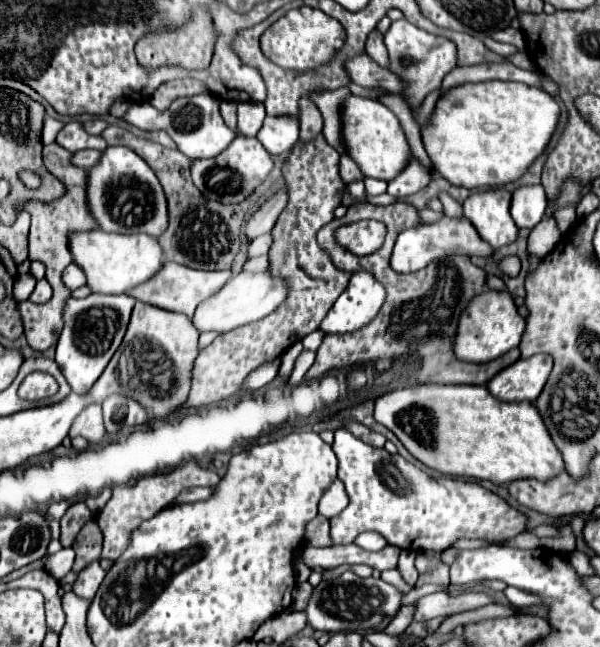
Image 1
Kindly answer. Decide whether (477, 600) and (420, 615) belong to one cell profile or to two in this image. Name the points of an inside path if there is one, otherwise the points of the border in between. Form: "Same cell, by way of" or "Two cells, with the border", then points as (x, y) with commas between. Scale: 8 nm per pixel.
Same cell, by way of (446, 608)

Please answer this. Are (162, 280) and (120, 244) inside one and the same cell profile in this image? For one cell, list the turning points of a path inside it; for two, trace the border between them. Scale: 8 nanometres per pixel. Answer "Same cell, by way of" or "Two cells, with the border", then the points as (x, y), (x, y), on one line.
Two cells, with the border (126, 294), (129, 289), (135, 288), (137, 285), (153, 277), (164, 265), (164, 260)

